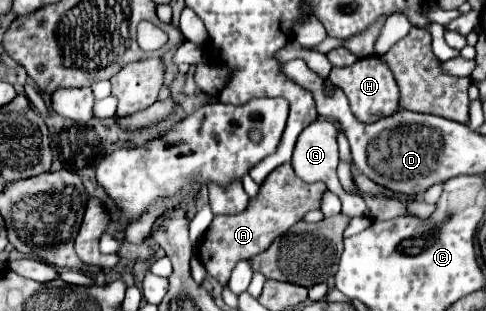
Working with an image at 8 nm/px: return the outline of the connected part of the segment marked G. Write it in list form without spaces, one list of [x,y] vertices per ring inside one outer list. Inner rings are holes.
[[[315,119],[307,125],[297,137],[291,165],[305,183],[323,181],[329,191],[339,197],[345,195],[339,179],[337,179],[337,127],[333,121]]]

